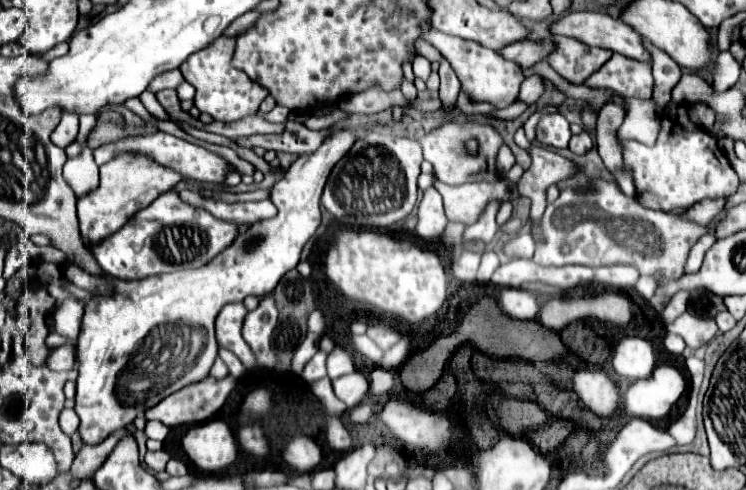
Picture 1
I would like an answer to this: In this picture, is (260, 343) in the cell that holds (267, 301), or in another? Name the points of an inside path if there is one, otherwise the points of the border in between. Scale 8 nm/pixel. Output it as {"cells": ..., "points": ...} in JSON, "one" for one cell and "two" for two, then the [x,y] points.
{"cells":"one","points":[[255,322]]}

